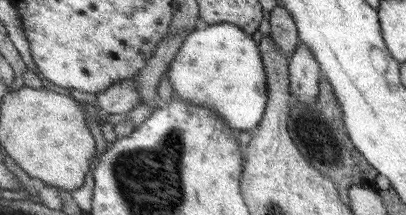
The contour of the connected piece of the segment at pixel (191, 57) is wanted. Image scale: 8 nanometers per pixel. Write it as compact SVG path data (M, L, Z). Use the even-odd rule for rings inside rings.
M234 23L201 25L190 32L186 41L182 42L177 57L170 63L168 75L174 90L173 97L178 97L190 106L206 107L215 115L221 116L221 119L228 123L228 127L239 131L254 131L264 118L267 78L259 45L256 45L252 35L246 35L246 32Z

